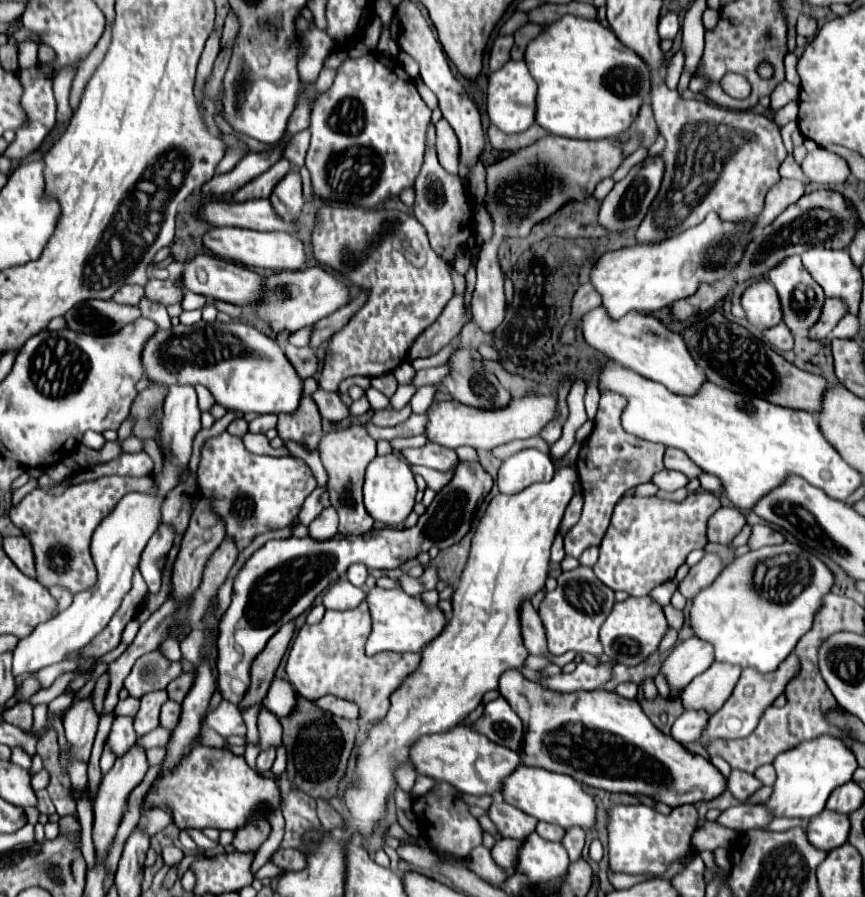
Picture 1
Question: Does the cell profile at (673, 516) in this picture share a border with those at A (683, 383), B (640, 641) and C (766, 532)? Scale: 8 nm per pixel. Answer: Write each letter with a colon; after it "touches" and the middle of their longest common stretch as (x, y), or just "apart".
A: apart
B: touches (638, 596)
C: apart

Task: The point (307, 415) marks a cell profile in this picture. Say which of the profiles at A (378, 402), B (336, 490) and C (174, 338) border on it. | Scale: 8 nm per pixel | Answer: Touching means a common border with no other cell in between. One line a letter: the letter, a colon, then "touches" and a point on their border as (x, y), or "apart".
A: apart
B: touches (320, 438)
C: touches (296, 408)

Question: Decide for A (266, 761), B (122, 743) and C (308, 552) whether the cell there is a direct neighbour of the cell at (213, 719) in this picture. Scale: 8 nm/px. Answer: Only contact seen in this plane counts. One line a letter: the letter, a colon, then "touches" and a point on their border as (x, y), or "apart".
A: apart
B: apart
C: touches (230, 702)

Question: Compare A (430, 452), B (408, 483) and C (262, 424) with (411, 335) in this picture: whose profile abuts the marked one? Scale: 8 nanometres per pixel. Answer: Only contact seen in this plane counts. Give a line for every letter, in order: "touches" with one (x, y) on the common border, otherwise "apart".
A: apart
B: apart
C: apart

